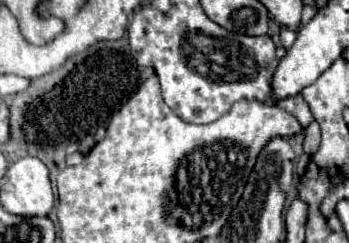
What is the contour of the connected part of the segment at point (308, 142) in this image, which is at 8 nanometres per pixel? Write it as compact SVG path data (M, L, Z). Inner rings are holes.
M313 121L303 131L303 151L307 155L313 155L317 151L317 147L319 147L319 141L321 141L321 129L319 129L319 123Z

